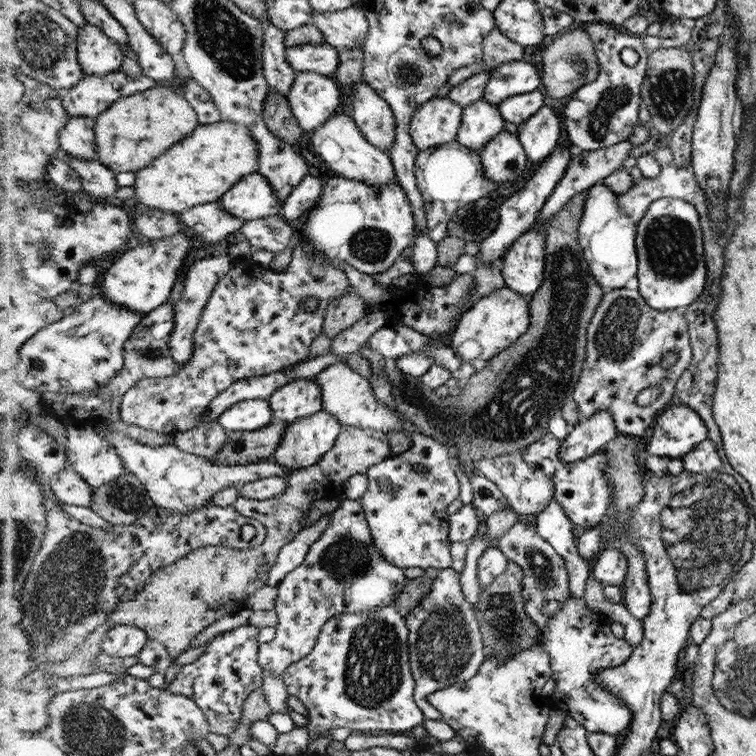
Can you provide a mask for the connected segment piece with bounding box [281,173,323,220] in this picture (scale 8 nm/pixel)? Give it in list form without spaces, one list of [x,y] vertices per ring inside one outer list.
[[[310,173],[294,187],[290,196],[286,197],[281,214],[288,220],[294,220],[306,213],[318,202],[322,192],[322,180]]]

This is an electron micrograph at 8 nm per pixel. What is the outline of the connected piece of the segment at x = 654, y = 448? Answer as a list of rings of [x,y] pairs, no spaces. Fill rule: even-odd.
[[[677,402],[659,414],[647,451],[654,456],[682,458],[708,438],[707,424],[698,412]]]

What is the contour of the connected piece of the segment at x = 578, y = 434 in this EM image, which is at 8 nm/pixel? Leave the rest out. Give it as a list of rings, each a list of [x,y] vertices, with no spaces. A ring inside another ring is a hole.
[[[600,410],[598,414],[592,414],[592,418],[583,419],[573,425],[574,430],[562,441],[561,457],[565,463],[584,460],[584,457],[591,457],[592,454],[599,452],[608,442],[614,441],[619,429],[615,425],[615,419],[608,410]]]

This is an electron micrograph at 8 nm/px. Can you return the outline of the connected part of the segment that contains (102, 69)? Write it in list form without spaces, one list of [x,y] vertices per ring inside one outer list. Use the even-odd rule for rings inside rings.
[[[88,23],[80,29],[79,59],[88,75],[106,76],[122,68],[128,50],[100,26]]]

